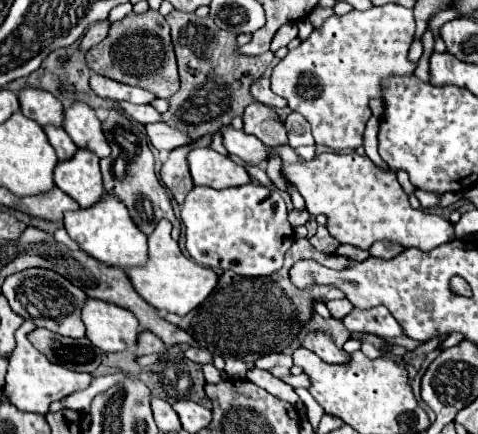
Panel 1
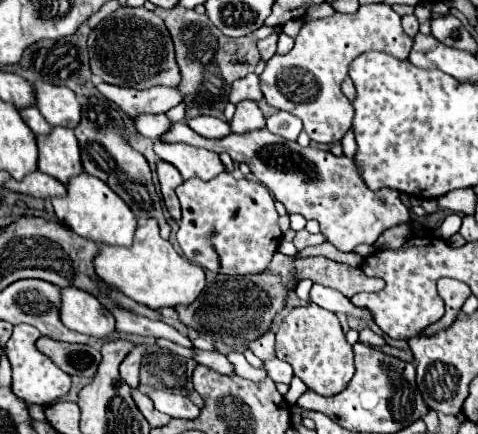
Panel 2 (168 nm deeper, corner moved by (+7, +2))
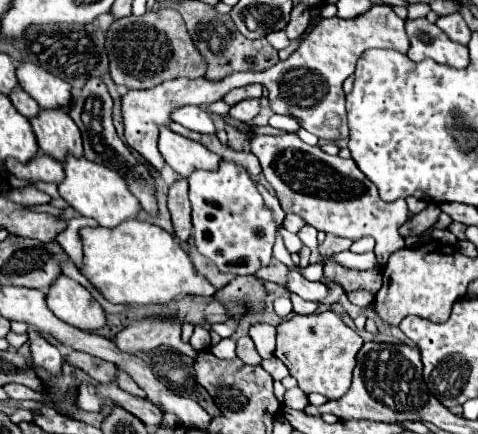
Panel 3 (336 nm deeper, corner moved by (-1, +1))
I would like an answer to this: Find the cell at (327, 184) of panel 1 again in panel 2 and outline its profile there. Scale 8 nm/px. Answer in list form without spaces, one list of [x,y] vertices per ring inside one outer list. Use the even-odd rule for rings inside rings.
[[[172,123],[172,127],[158,137],[162,143],[188,143],[192,147],[202,147],[214,153],[230,153],[238,163],[250,165],[254,177],[266,185],[272,195],[284,203],[288,213],[300,213],[306,219],[316,219],[320,231],[336,249],[354,251],[360,243],[374,243],[386,229],[396,225],[412,225],[416,231],[422,231],[416,221],[410,217],[410,209],[400,201],[400,193],[384,187],[384,191],[368,191],[364,179],[360,179],[360,167],[356,161],[346,155],[332,155],[330,151],[300,147],[290,143],[268,129],[250,131],[244,135],[230,133],[224,139],[206,139],[192,131],[186,123]]]

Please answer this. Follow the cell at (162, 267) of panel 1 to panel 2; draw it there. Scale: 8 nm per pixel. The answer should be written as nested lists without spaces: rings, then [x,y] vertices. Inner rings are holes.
[[[146,219],[138,225],[132,247],[108,247],[102,245],[98,257],[94,259],[96,273],[112,287],[120,289],[126,297],[150,307],[174,307],[174,305],[188,305],[192,303],[206,285],[204,269],[190,263],[188,259],[180,257],[170,241],[160,237],[160,227],[156,219]]]

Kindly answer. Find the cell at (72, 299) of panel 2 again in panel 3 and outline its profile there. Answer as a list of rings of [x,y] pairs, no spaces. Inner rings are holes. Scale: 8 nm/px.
[[[66,276],[56,278],[56,284],[46,292],[46,304],[62,322],[80,328],[96,330],[106,324],[106,316],[98,300],[76,280]]]

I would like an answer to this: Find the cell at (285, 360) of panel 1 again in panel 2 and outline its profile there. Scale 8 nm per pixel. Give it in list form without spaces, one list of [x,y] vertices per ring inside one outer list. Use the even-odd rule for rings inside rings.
[[[268,331],[266,335],[262,335],[262,337],[256,339],[254,343],[250,343],[248,349],[250,349],[256,357],[260,357],[262,361],[274,359],[274,357],[276,357],[276,351],[274,351],[274,333]]]

